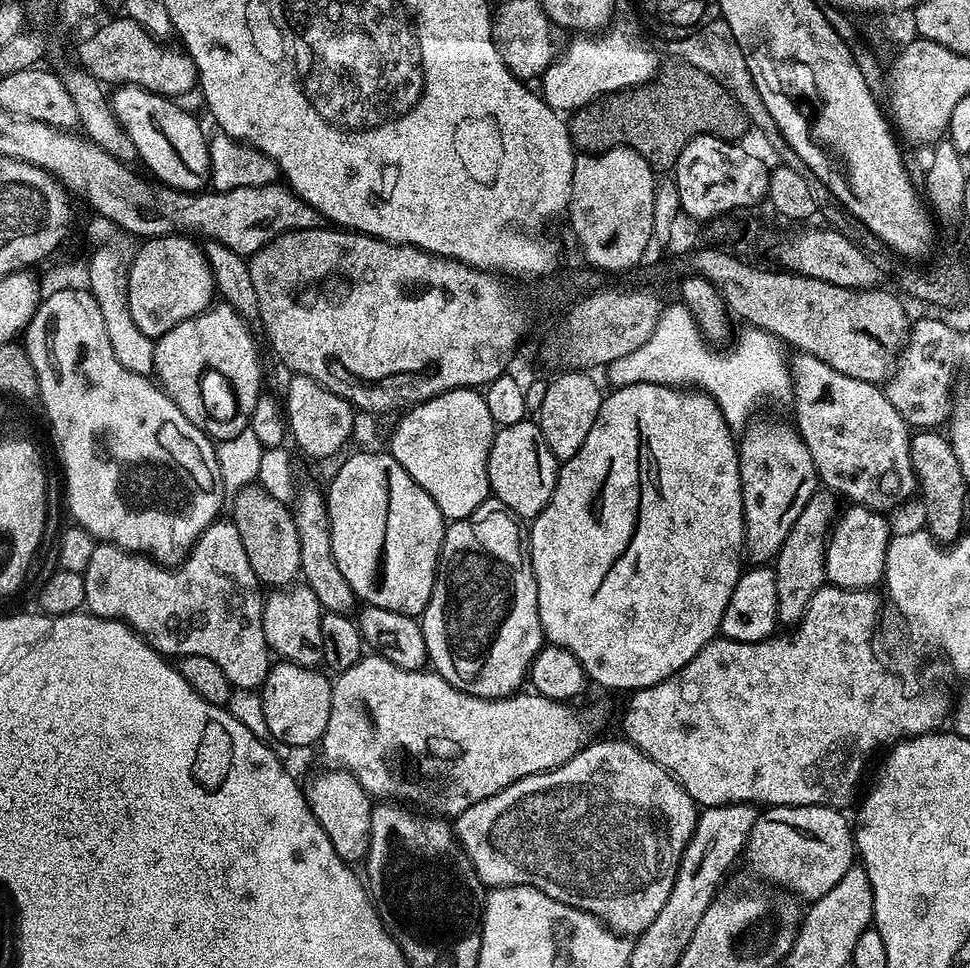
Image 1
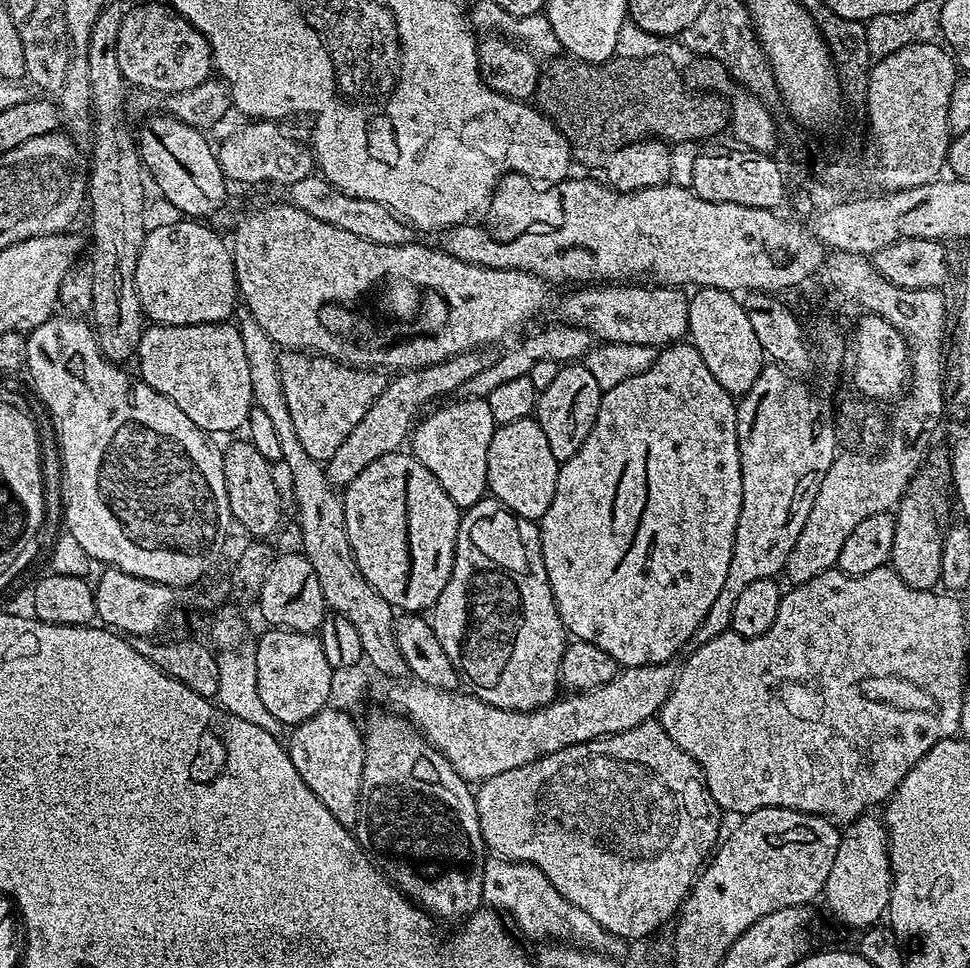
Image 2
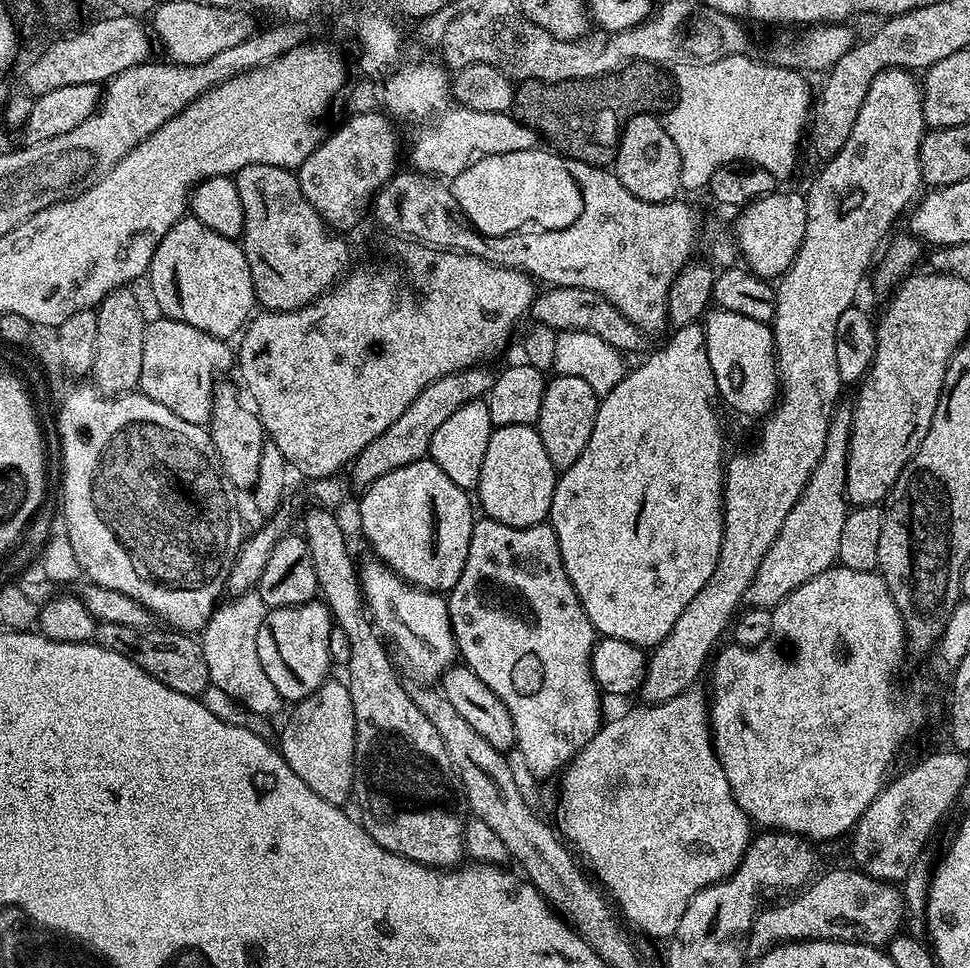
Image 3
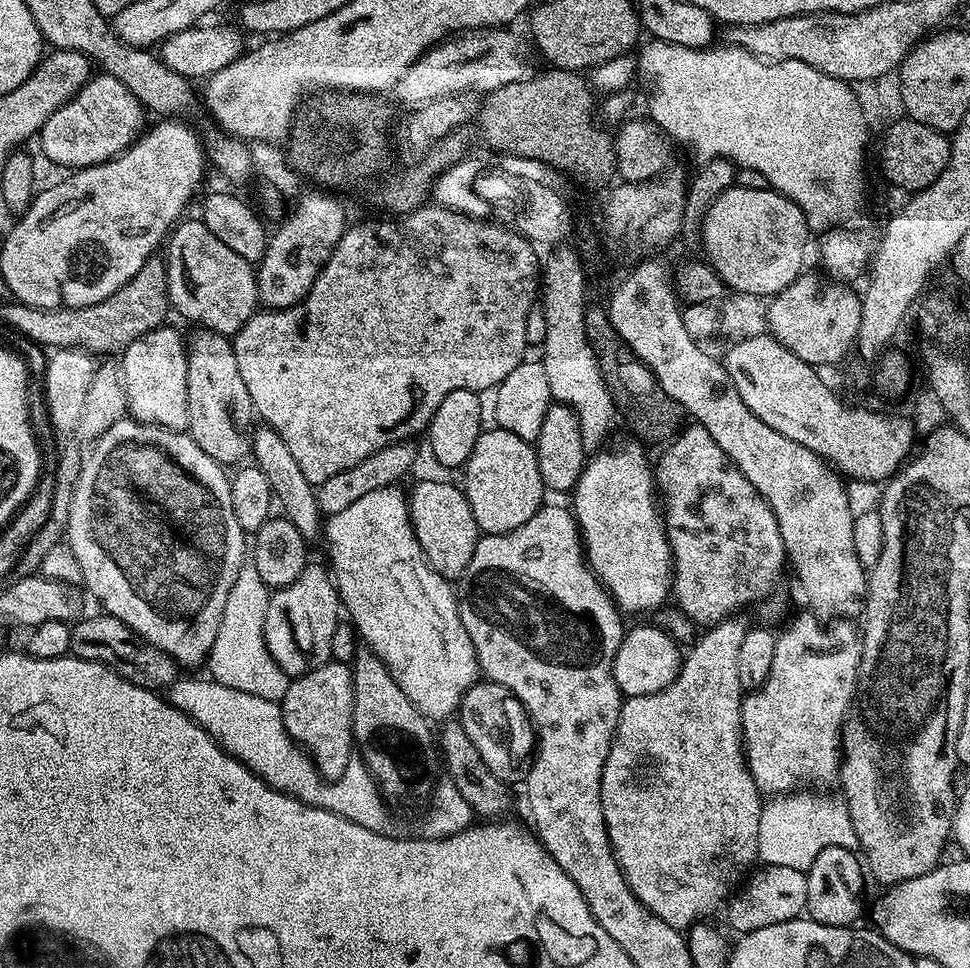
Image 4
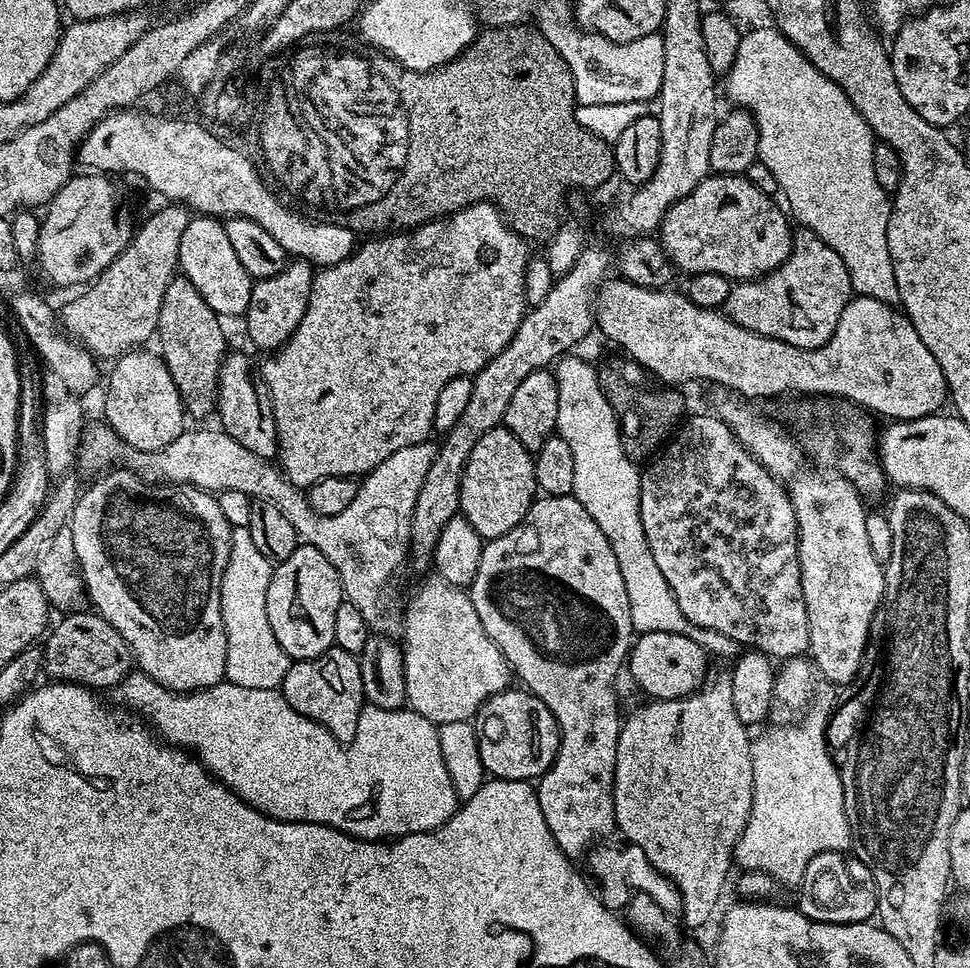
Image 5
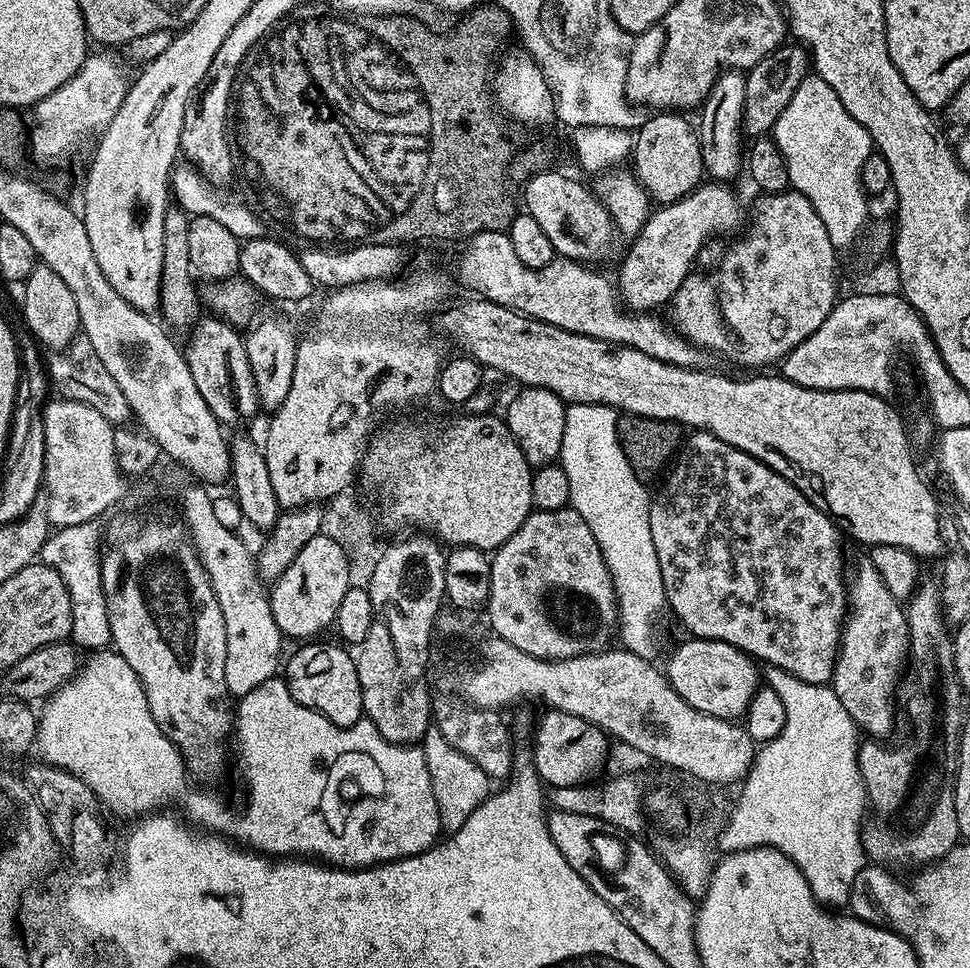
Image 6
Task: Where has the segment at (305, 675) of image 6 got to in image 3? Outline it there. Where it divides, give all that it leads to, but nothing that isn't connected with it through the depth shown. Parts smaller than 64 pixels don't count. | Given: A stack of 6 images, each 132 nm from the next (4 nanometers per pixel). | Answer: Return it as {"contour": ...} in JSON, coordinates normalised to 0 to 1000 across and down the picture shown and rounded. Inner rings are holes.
{"contour":[[[345,700],[334,704],[324,717],[304,724],[301,737],[289,756],[287,772],[293,786],[336,829],[352,833],[360,830],[364,821],[365,775],[367,774],[367,747],[365,746],[365,725],[361,721],[358,706],[351,707]]]}

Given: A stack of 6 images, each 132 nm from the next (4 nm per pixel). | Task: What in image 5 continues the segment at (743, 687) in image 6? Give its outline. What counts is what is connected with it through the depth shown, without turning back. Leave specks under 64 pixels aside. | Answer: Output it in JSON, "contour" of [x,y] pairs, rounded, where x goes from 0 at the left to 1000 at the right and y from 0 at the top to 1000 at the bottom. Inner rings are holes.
{"contour":[[[661,653],[655,658],[652,673],[647,675],[645,694],[672,723],[698,723],[725,711],[731,701],[730,678],[727,666],[711,663],[703,655]]]}

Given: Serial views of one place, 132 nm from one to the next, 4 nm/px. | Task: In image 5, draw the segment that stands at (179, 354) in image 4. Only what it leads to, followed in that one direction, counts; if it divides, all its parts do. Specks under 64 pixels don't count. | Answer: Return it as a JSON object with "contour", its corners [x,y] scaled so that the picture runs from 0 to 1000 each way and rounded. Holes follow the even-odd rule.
{"contour":[[[135,362],[119,369],[120,377],[111,388],[111,406],[107,409],[106,433],[133,463],[162,467],[192,445],[192,427],[168,368],[146,363]]]}

